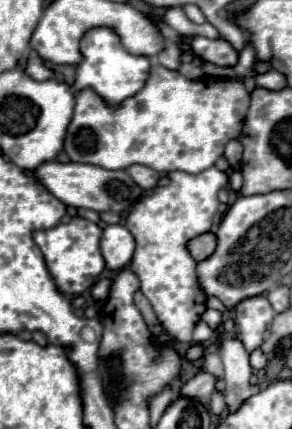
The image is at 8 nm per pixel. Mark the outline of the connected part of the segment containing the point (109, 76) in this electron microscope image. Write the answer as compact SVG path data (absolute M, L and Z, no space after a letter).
M101 26L101 28L87 30L81 38L79 50L81 50L83 60L75 66L77 76L73 82L73 90L81 92L81 90L89 88L89 90L97 92L97 96L103 98L111 106L119 106L125 98L131 98L133 94L137 94L137 90L141 90L141 86L145 86L145 82L149 78L151 60L147 56L129 54L121 46L121 40L115 34L115 30L111 30L111 28Z

